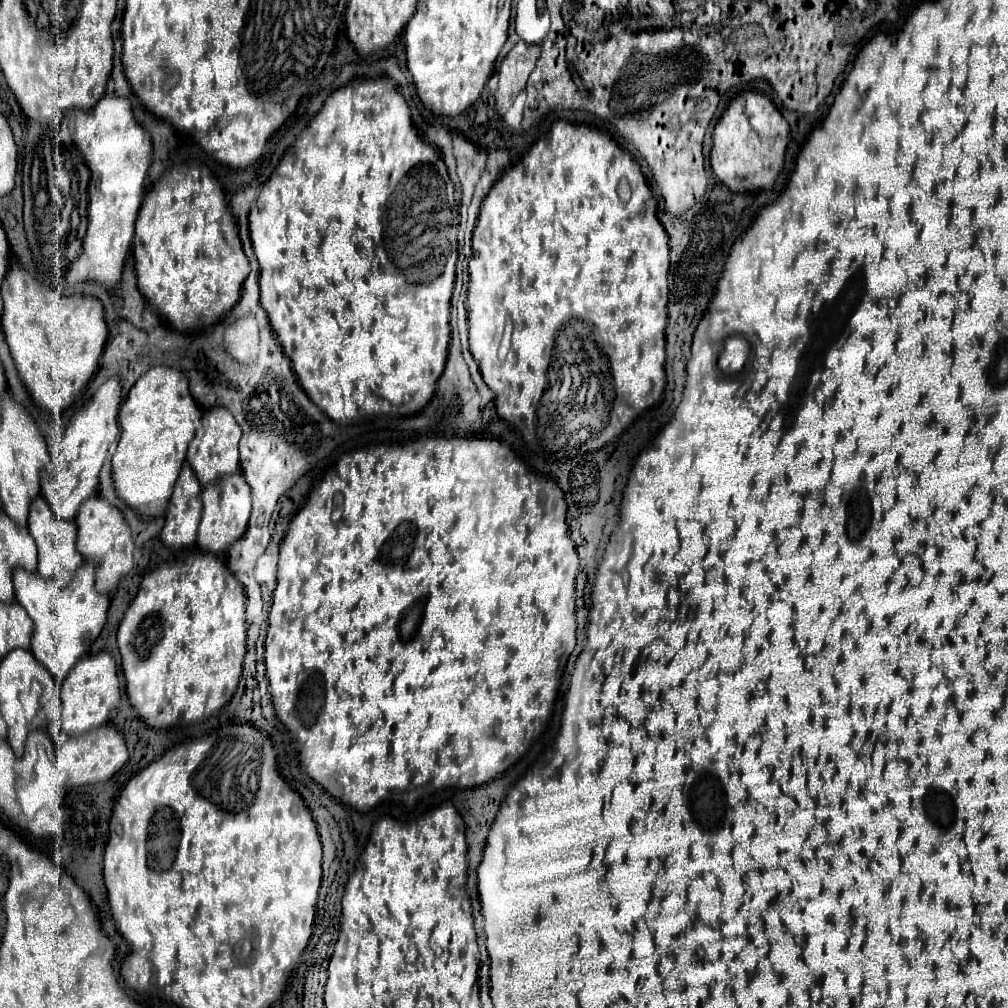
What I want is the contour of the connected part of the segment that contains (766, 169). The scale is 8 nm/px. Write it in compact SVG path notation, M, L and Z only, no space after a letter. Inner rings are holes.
M758 91L740 93L734 101L730 101L714 129L714 145L710 153L712 171L734 193L772 189L784 167L788 139L788 121L772 105L770 97Z

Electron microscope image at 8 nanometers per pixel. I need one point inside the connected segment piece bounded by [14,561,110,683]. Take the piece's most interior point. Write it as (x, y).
(67, 621)

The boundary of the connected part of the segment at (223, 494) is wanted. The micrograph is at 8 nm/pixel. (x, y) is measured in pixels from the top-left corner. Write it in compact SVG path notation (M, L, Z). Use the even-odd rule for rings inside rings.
M238 471L236 475L230 475L210 487L204 487L202 505L204 505L204 511L202 511L202 521L200 521L196 543L202 551L224 555L230 549L230 545L244 535L248 527L252 501L250 501L250 487L246 485L244 475Z

